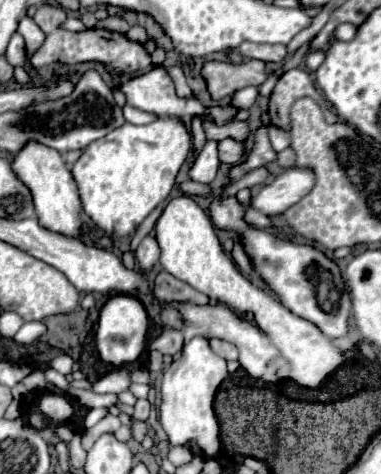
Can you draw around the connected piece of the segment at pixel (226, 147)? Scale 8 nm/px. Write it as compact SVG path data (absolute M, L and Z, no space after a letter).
M225 138L217 142L219 146L219 160L225 164L239 164L243 160L243 144L235 142L233 138Z

